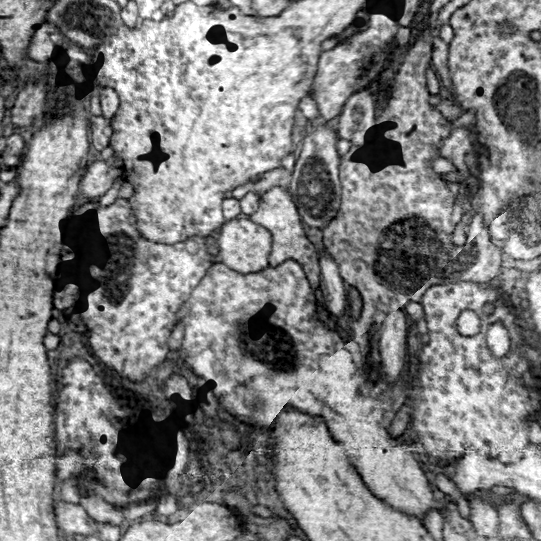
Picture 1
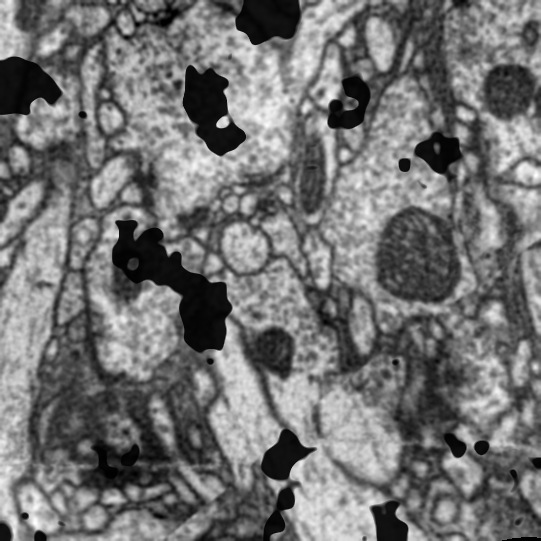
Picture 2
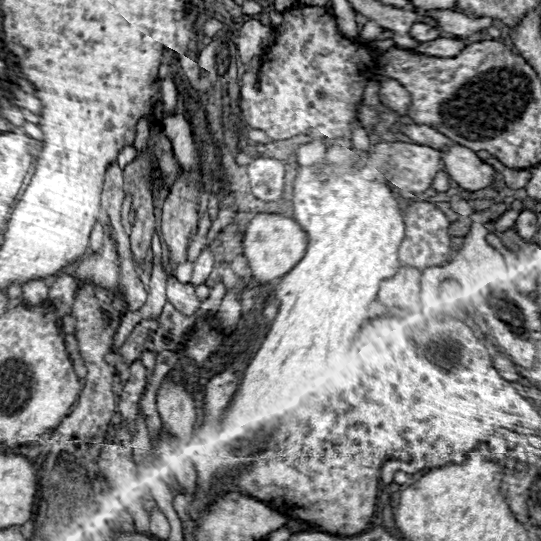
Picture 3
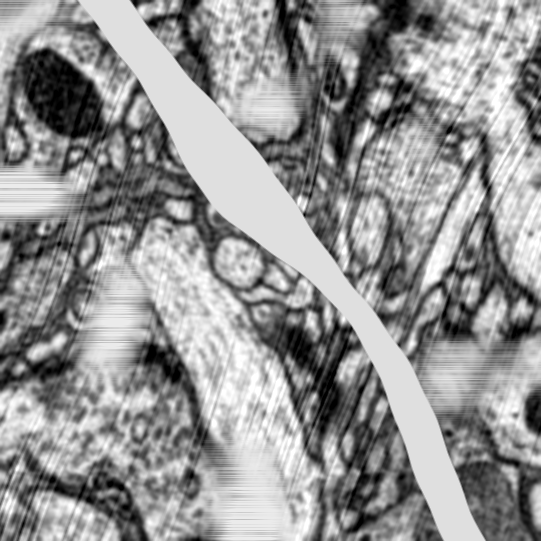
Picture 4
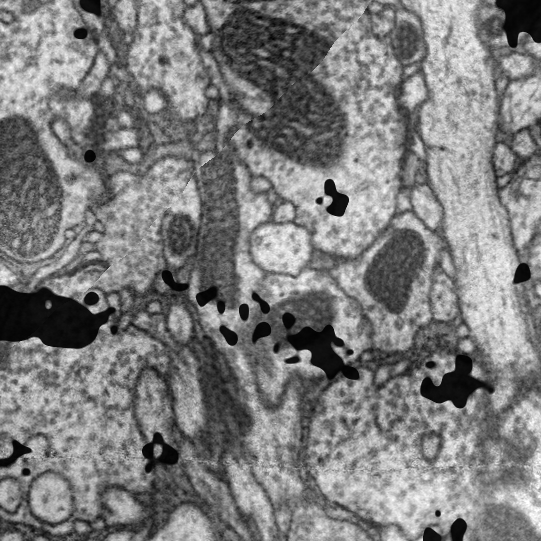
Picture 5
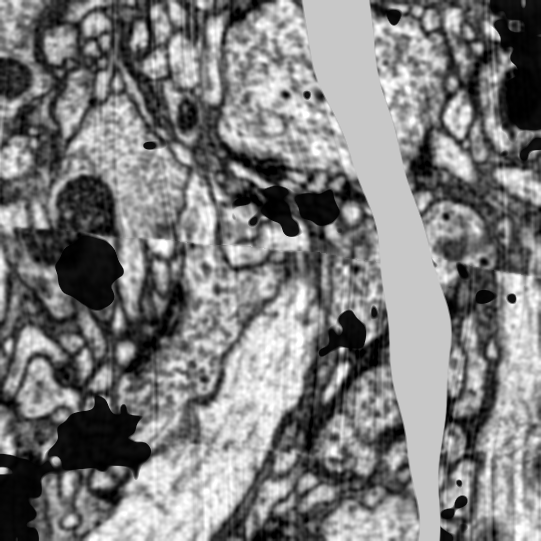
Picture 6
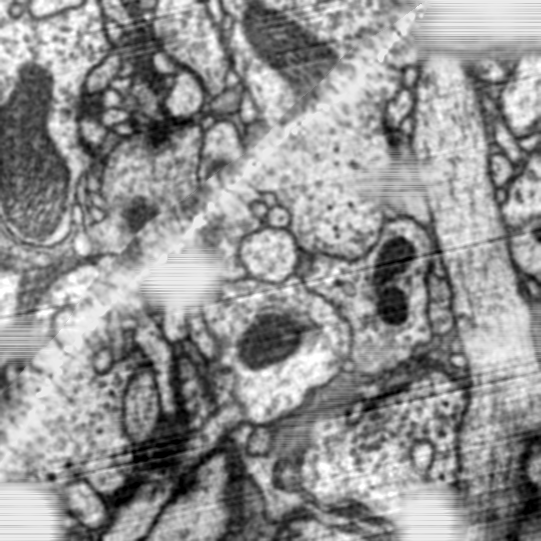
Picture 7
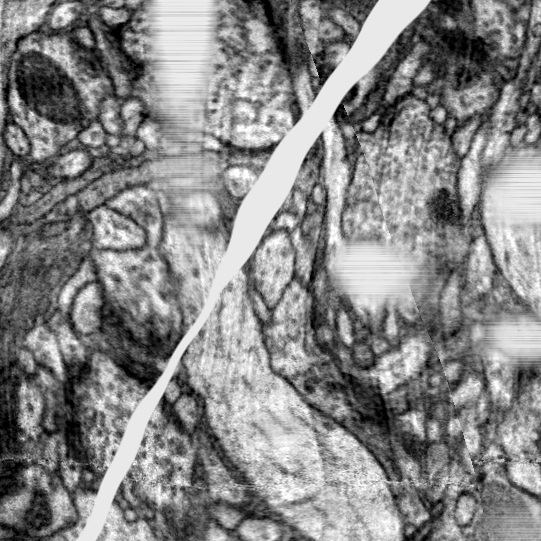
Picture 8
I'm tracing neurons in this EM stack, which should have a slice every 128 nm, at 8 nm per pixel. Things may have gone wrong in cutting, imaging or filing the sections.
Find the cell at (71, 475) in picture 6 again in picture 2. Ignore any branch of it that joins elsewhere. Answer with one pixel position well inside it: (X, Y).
(446, 509)

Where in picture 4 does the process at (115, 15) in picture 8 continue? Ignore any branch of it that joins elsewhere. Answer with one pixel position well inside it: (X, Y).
(147, 12)

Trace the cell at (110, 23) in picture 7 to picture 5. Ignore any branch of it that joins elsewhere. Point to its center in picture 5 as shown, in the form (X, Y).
(102, 42)

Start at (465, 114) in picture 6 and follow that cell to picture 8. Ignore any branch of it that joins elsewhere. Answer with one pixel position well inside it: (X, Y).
(111, 116)

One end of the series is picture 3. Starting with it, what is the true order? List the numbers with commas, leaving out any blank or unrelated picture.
3, 4, 8, 6, 2, 1, 7, 5

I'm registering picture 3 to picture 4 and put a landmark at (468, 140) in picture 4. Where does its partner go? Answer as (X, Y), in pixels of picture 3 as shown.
(104, 153)

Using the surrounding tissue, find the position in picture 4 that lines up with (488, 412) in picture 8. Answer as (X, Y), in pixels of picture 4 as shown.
(474, 405)

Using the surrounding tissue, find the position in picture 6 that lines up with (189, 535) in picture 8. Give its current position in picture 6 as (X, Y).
(304, 504)

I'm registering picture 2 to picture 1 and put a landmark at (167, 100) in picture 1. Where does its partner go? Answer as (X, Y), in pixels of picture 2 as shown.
(172, 103)

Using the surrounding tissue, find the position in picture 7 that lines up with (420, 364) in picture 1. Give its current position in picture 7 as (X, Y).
(112, 391)

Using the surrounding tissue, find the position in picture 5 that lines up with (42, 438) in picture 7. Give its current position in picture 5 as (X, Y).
(58, 425)

